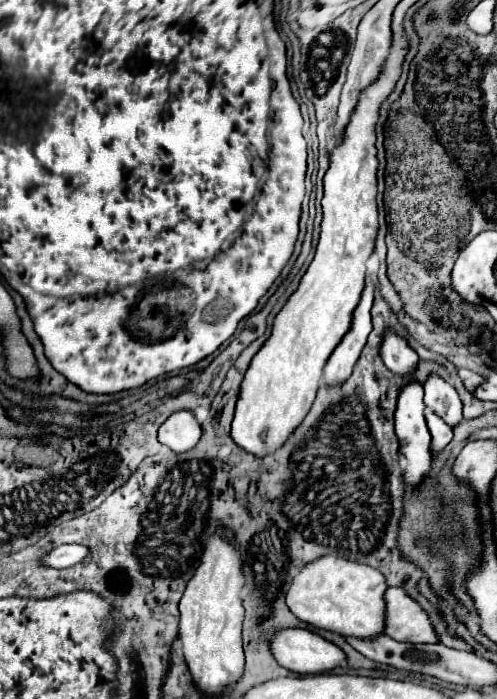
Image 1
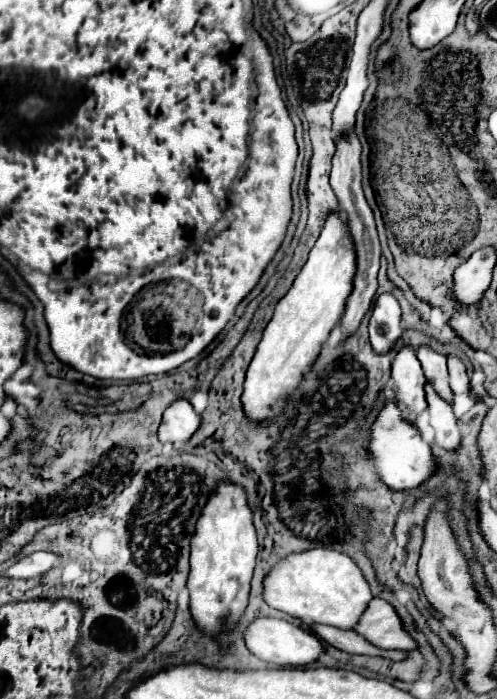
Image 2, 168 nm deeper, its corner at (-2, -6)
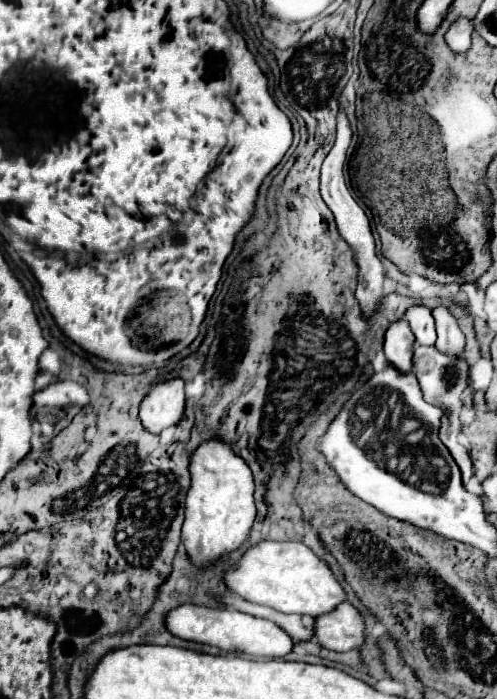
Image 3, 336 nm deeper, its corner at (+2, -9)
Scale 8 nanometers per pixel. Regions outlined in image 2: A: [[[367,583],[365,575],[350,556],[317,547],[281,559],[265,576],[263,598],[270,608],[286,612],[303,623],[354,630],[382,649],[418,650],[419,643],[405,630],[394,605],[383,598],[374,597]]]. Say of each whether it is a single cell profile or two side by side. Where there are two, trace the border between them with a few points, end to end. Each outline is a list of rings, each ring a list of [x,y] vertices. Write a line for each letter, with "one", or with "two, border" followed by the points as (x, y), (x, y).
A: two, border (373, 596), (365, 606), (354, 629)

